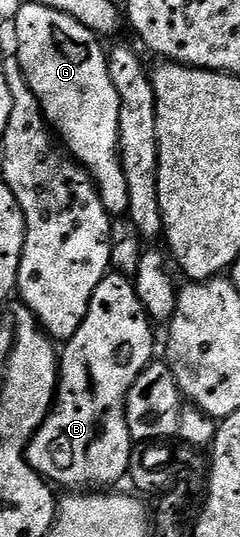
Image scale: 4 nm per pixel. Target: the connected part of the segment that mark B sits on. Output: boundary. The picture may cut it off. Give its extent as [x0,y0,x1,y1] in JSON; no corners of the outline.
[28,271,153,490]

